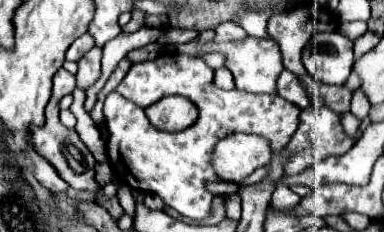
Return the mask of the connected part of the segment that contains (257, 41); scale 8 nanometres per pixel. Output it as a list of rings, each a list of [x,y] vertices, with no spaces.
[[[244,37],[242,41],[228,41],[228,43],[200,43],[192,41],[186,45],[174,45],[178,53],[206,53],[218,51],[226,57],[226,67],[234,75],[236,89],[248,93],[276,93],[276,79],[282,73],[282,55],[278,43],[270,37]]]

